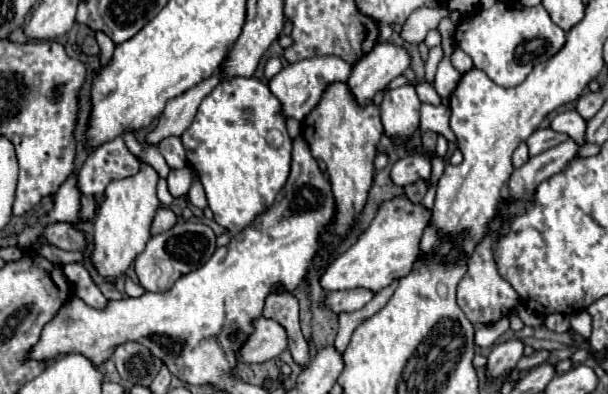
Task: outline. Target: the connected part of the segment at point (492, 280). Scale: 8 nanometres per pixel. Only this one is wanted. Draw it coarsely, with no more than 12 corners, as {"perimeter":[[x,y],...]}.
{"perimeter":[[493,236],[479,242],[457,286],[473,324],[497,322],[519,304],[493,264]]}

